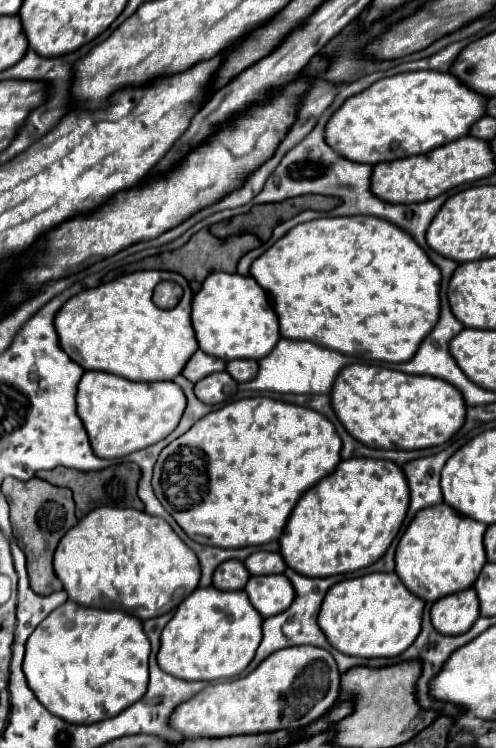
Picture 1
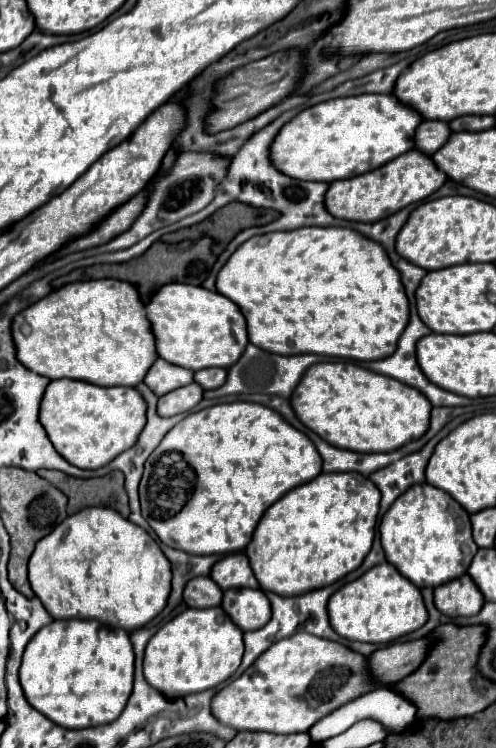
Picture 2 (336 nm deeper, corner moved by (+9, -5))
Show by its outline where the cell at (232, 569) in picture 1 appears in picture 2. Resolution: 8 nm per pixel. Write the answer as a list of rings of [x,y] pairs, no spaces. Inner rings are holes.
[[[194,577],[184,589],[184,601],[196,609],[216,607],[222,603],[222,589],[210,577]]]

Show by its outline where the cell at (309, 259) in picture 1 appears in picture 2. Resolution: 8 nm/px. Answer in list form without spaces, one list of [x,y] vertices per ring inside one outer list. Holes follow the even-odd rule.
[[[300,227],[256,235],[242,243],[220,269],[216,289],[242,309],[250,343],[278,355],[316,353],[352,361],[386,359],[394,353],[398,335],[410,317],[402,279],[384,247],[348,227]]]

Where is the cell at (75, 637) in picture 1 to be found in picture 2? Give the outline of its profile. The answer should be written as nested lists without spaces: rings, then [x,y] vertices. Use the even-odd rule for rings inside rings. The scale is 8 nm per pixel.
[[[58,619],[42,627],[26,645],[20,685],[26,699],[50,721],[66,729],[84,729],[118,719],[132,693],[134,651],[124,629],[88,619]]]

